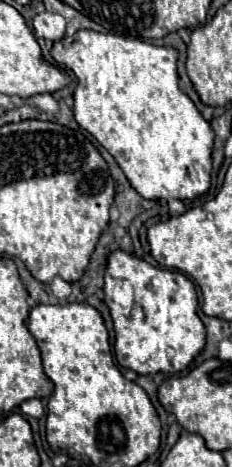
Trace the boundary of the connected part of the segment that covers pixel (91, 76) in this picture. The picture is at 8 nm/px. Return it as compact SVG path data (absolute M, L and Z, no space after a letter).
M78 30L74 36L64 36L62 40L54 42L52 50L50 50L52 58L74 72L78 84L76 84L76 92L74 92L74 118L76 122L88 130L118 162L118 166L122 168L122 172L126 174L126 178L130 180L130 184L134 186L134 190L148 200L170 200L170 198L178 198L178 200L186 200L186 198L196 198L202 196L208 188L210 188L210 172L212 172L212 146L214 146L214 132L210 128L210 124L202 118L202 114L198 112L198 108L194 106L194 102L180 90L178 86L178 72L176 72L176 62L178 62L178 52L174 48L168 46L154 46L148 44L144 40L134 40L134 38L124 38L124 36L116 36L116 34L102 34L102 32L94 32L94 30Z

